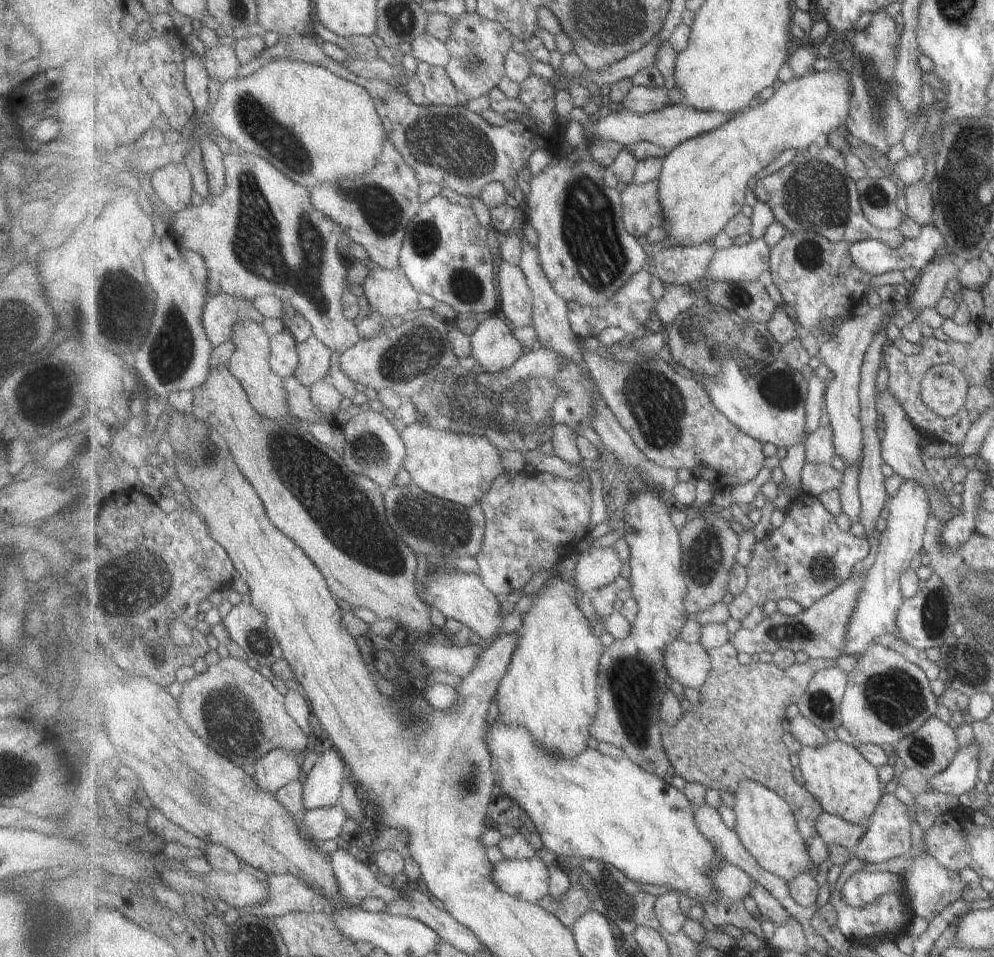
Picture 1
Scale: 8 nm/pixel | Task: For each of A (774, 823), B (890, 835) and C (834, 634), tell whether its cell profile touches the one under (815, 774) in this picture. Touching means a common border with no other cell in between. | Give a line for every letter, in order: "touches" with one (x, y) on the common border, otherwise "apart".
A: apart
B: touches (875, 808)
C: apart

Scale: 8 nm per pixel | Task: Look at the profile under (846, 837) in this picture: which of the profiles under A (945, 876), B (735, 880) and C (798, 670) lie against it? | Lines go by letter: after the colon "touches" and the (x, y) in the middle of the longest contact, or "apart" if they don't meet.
A: apart
B: apart
C: touches (819, 831)

